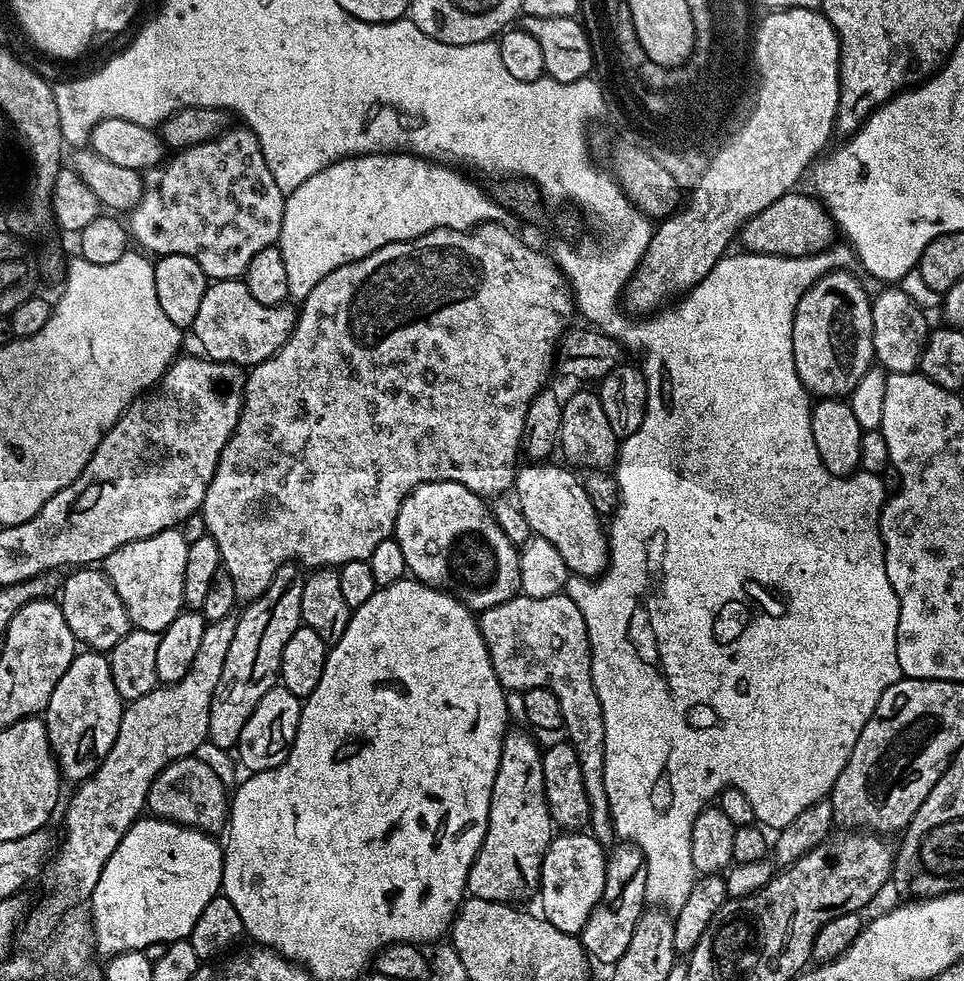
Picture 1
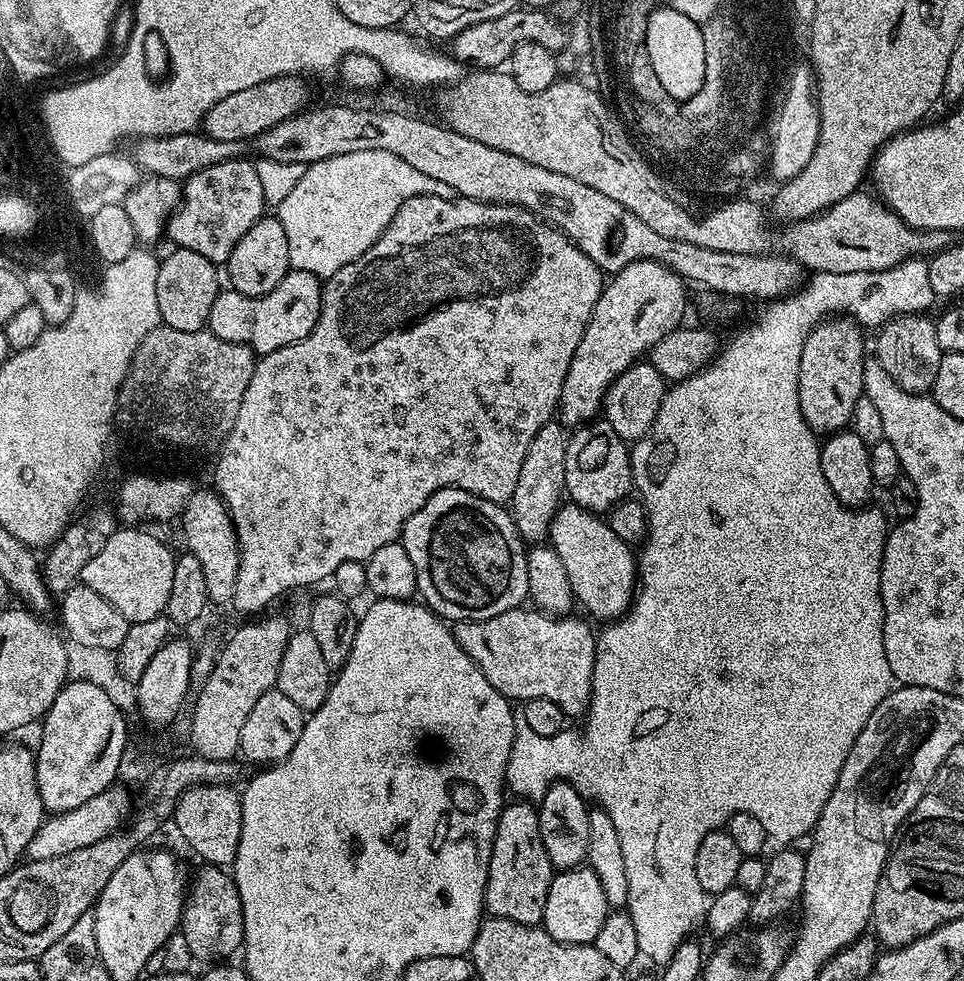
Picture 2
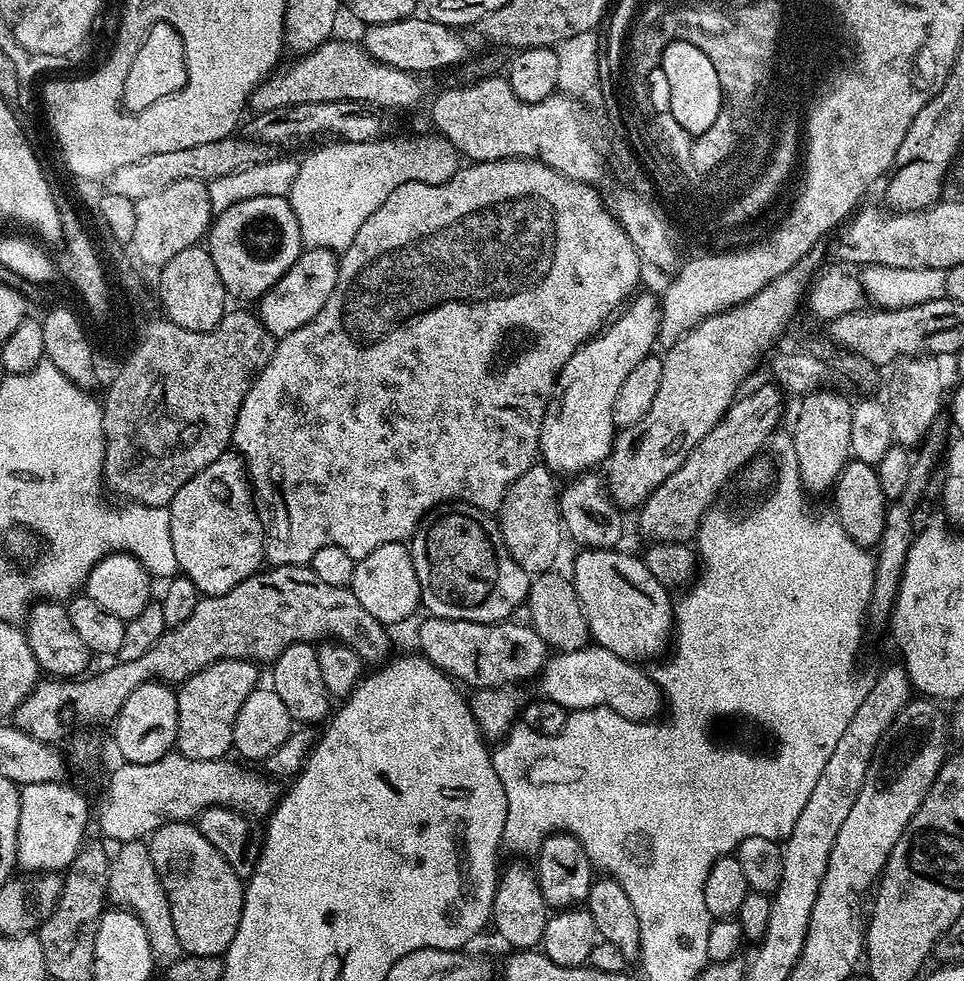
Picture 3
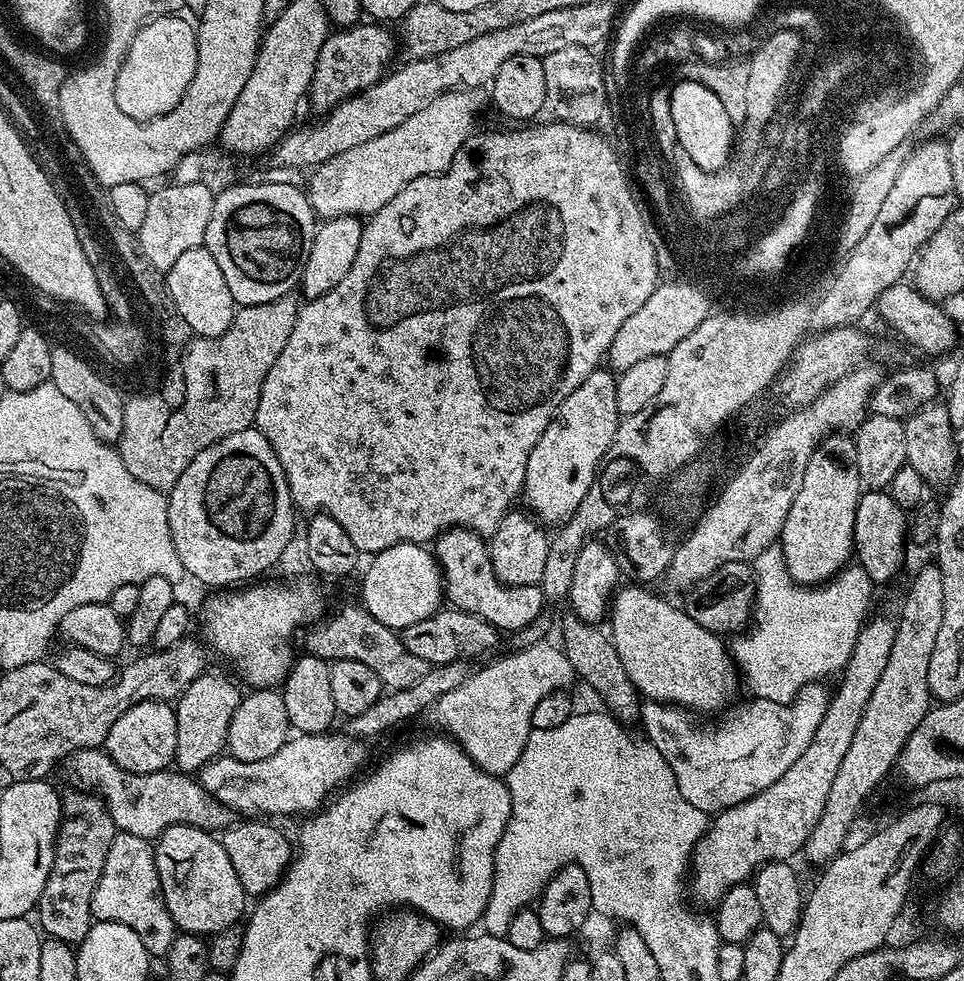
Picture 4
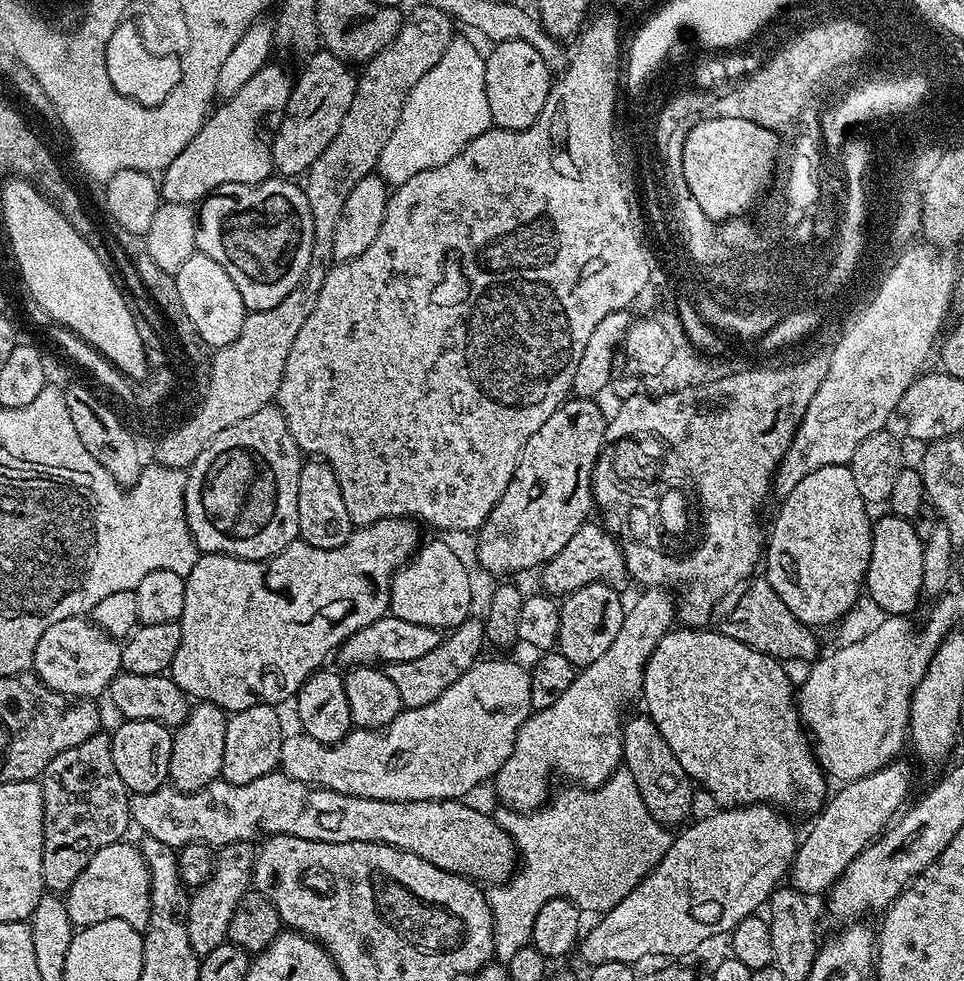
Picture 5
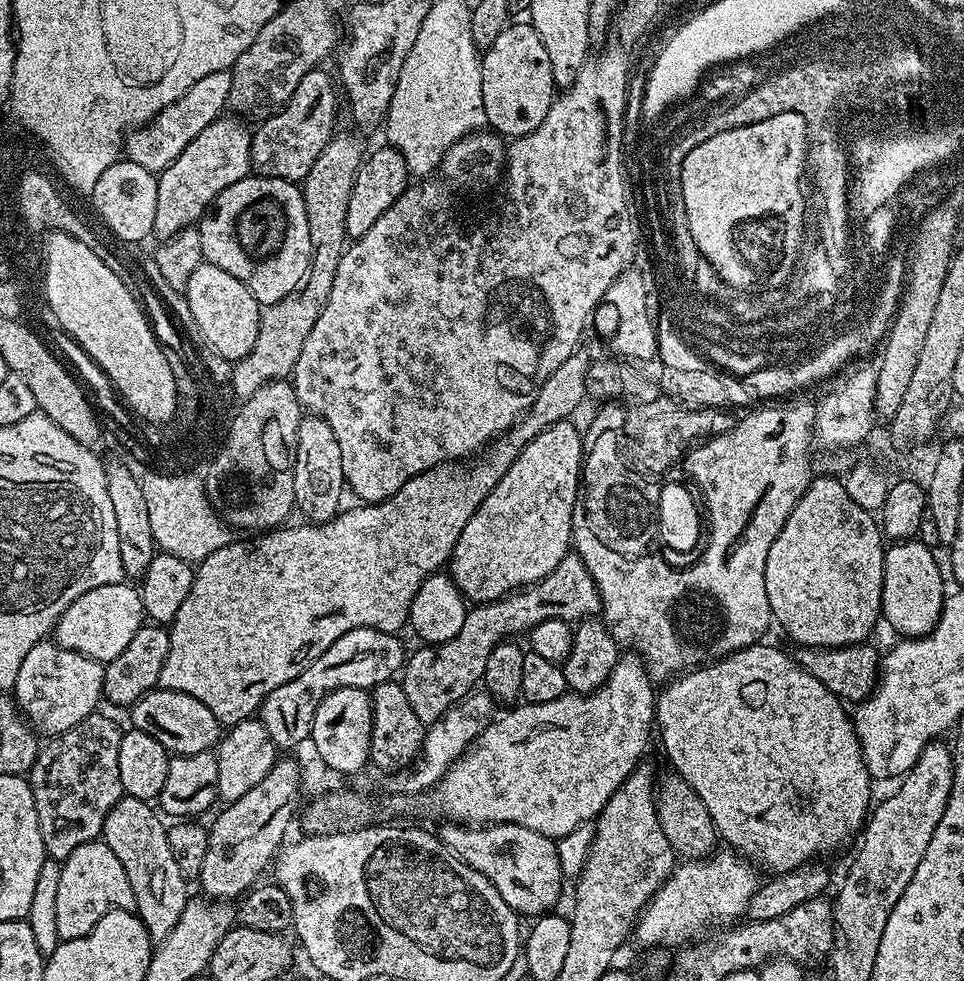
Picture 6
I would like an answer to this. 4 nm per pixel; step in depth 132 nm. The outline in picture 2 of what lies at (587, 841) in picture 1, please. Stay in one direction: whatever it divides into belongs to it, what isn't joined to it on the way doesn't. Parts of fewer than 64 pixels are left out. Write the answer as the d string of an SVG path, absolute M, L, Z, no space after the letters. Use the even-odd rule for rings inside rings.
M565 868L557 871L550 882L542 927L550 934L550 938L563 944L595 945L598 930L602 930L602 922L606 922L609 911L610 906L598 883L598 874L594 874L592 868Z

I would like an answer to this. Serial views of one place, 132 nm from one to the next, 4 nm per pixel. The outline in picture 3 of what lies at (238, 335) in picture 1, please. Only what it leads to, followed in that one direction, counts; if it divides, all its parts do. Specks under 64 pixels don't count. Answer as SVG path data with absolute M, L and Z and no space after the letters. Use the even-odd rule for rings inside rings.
M304 248L294 266L290 266L258 301L258 315L269 334L279 338L306 326L306 322L326 306L326 298L330 298L334 282L338 282L339 269L337 253L331 248Z

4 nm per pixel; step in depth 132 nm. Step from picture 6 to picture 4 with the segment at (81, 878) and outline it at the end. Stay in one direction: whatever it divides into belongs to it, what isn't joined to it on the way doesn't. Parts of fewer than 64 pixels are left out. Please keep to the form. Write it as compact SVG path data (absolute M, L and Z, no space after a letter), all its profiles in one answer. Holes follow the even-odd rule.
M117 831L114 842L110 842L110 854L106 854L106 866L102 866L102 878L98 878L98 886L94 886L90 910L93 921L130 926L130 930L142 938L149 957L164 958L178 929L163 898L155 856L153 845L146 838Z

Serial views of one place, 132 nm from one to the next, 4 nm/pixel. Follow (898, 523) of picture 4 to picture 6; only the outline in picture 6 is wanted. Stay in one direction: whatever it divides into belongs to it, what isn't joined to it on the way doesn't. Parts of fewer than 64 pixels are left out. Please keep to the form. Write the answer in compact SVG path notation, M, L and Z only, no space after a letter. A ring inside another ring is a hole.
M916 538L889 543L884 549L880 614L883 623L888 623L897 632L897 637L925 636L936 629L944 609L946 591L940 564L932 552L935 551L929 545L921 544Z

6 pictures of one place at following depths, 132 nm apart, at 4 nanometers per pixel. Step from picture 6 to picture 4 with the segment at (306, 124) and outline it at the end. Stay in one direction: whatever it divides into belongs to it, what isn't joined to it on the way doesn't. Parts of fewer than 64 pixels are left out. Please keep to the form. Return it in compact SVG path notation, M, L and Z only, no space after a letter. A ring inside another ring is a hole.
M357 22L351 28L333 31L326 42L322 42L310 89L310 101L312 100L312 108L316 114L331 112L344 100L374 86L385 75L384 60L390 59L396 48L398 52L398 40L384 28L387 27L380 22Z

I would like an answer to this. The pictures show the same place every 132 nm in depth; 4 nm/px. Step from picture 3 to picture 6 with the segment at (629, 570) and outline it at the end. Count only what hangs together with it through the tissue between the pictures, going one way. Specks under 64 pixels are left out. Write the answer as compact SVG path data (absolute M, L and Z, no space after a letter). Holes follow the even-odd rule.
M757 642L749 648L738 650L721 660L713 660L711 664L694 668L691 672L665 683L659 689L656 698L655 727L658 729L658 736L660 732L664 752L668 755L669 762L673 764L671 767L674 772L682 777L706 804L719 839L724 844L728 843L725 845L729 849L751 858L761 869L769 868L769 873L779 874L793 872L795 868L801 868L813 858L820 858L823 852L834 851L839 844L846 843L852 835L855 837L863 829L870 815L870 805L873 803L871 796L873 779L864 765L860 743L856 737L856 727L852 725L849 709L843 707L847 708L840 697L826 690L826 686L822 686L822 682L818 682L814 674L810 674L796 663L789 653L787 656L782 649L771 648L768 642Z

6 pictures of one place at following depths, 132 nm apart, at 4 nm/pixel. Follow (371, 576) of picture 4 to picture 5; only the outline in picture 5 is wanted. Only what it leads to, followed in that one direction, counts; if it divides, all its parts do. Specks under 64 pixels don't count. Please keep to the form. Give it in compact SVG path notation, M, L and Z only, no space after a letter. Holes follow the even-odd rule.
M432 540L423 545L416 555L392 577L392 586L388 590L388 606L391 615L406 622L418 622L418 626L430 626L441 630L451 630L463 620L471 617L470 610L470 574L468 568L458 558L455 547L444 540Z

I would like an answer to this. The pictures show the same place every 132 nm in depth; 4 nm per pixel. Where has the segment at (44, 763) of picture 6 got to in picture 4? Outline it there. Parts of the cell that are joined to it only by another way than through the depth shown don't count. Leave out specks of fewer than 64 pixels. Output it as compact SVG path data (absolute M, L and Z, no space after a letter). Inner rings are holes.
M91 790L64 792L60 806L60 833L56 835L54 862L50 878L40 895L39 927L45 937L78 946L93 926L90 902L98 878L102 878L102 866L106 866L106 854L110 854L110 842L117 834L114 818L110 818L104 801Z

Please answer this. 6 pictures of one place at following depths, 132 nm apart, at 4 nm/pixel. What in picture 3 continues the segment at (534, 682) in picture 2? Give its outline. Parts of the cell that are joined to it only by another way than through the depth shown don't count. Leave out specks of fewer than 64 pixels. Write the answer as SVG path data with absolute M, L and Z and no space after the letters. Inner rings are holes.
M433 615L427 619L420 624L419 651L436 668L461 685L469 684L472 690L516 686L512 684L520 684L523 680L535 681L550 659L548 645L527 623L483 624Z

